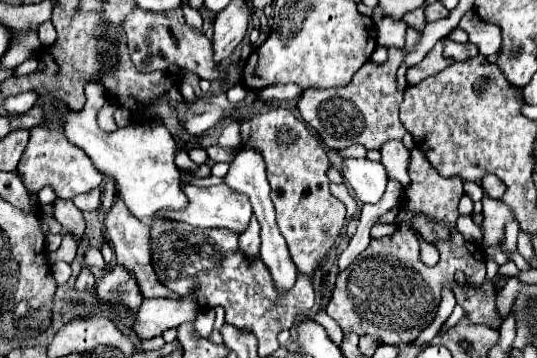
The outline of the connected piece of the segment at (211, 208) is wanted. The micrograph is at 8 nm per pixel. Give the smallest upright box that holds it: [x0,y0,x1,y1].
[158,184,252,234]

